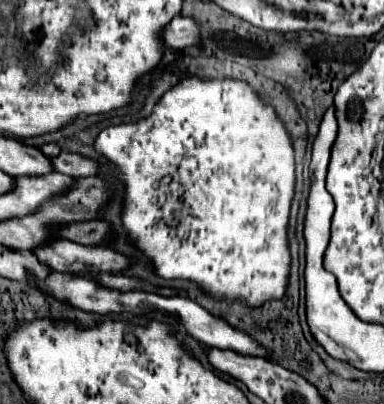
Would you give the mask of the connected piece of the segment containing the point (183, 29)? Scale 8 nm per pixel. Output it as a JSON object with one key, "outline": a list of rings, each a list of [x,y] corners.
{"outline":[[[175,17],[161,33],[161,43],[173,49],[183,49],[199,41],[199,27],[189,17]]]}

